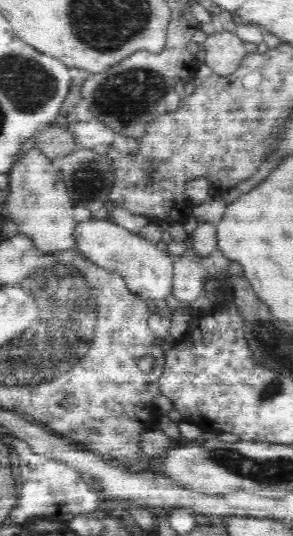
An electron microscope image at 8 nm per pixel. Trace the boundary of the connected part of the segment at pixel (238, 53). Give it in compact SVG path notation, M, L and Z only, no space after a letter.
M229 31L209 35L203 46L204 49L200 53L201 61L213 72L225 76L233 73L241 60L249 54L249 51L245 50L245 42Z

